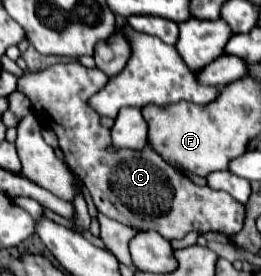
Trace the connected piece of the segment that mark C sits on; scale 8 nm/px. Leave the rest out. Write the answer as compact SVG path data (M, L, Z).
M69 62L47 66L35 74L27 72L17 82L17 90L27 94L33 102L33 112L41 126L57 134L67 164L89 190L97 210L127 226L161 232L167 240L183 238L189 232L237 234L243 228L245 206L231 198L231 194L193 184L167 166L149 146L139 154L129 150L119 150L119 154L107 152L111 142L109 130L99 124L99 114L87 106L89 98L99 92L107 80L109 78L97 68L89 70L79 62Z

